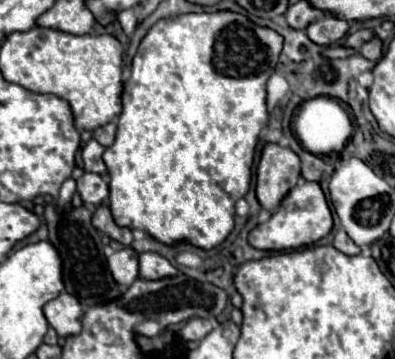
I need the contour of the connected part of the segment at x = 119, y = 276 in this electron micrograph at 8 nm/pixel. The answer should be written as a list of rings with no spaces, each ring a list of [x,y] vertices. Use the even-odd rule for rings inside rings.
[[[131,248],[117,250],[107,258],[109,270],[119,286],[131,286],[133,280],[139,276],[137,272],[137,254]]]

